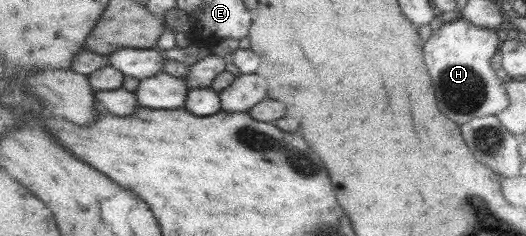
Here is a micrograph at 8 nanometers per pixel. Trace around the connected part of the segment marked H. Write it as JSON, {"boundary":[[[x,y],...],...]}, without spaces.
{"boundary":[[[461,18],[443,23],[422,46],[425,68],[433,80],[437,110],[459,125],[472,118],[496,115],[509,104],[504,84],[490,65],[491,57],[498,52],[496,31],[473,26]]]}

